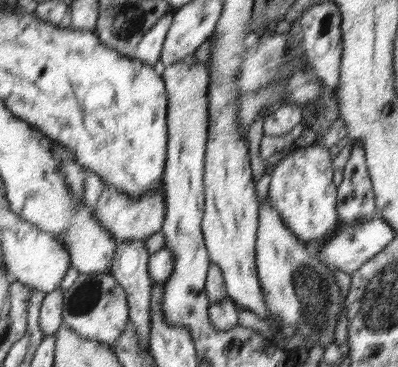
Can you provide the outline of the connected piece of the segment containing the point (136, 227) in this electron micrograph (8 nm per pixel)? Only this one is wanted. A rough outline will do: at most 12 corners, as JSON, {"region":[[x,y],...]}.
{"region":[[108,186],[92,207],[121,241],[161,232],[165,191],[132,196]]}

